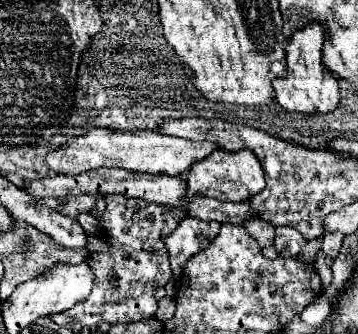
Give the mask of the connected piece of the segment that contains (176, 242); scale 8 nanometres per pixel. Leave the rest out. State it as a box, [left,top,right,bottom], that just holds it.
[165,215,221,275]

